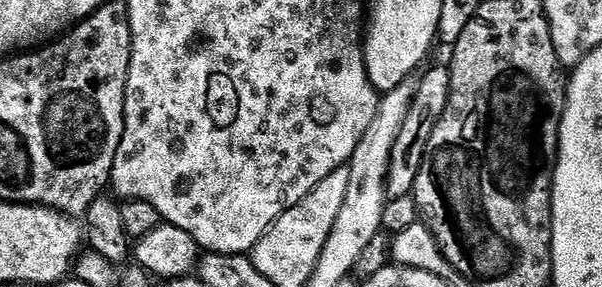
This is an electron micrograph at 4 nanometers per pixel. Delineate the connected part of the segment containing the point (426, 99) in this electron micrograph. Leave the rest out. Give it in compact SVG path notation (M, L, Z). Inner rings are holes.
M427 67L421 73L422 81L420 79L417 81L414 98L410 101L410 107L407 108L406 116L402 119L400 134L392 146L390 172L386 176L386 195L391 200L413 193L416 174L420 170L420 162L422 155L426 152L428 138L432 138L432 130L436 130L436 122L440 122L440 118L444 114L444 106L448 106L449 71L445 67L429 68Z

